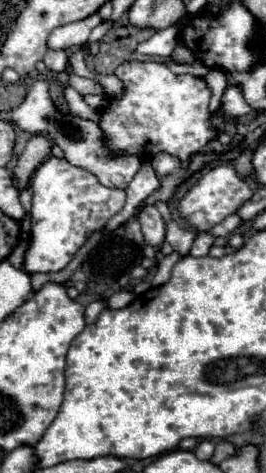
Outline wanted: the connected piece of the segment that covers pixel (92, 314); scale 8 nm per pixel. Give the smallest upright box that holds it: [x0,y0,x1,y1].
[86,299,108,325]

